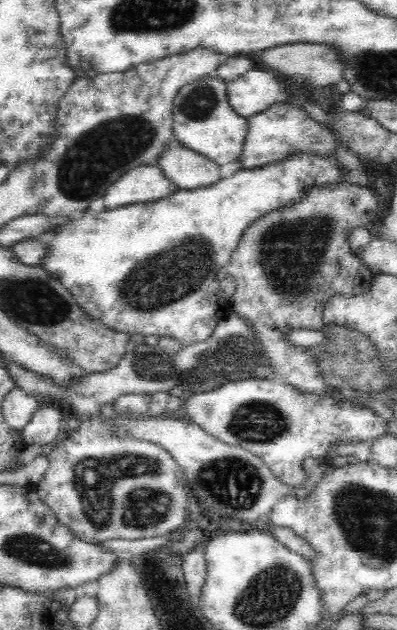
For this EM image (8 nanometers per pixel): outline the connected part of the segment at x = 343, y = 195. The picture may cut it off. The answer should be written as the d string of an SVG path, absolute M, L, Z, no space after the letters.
M344 182L342 184L316 186L316 188L308 190L308 194L304 194L298 202L292 202L290 206L280 206L278 210L272 210L272 212L268 212L268 214L264 214L264 216L256 218L256 220L252 222L252 224L250 224L250 226L248 226L248 228L242 233L236 250L234 250L229 263L226 266L228 275L232 276L236 283L235 293L230 297L230 300L233 304L233 311L238 314L240 318L243 318L248 322L248 324L252 327L252 330L256 333L261 345L265 348L270 358L270 364L274 369L274 379L277 382L286 383L302 393L316 393L317 396L329 391L327 385L324 383L323 376L320 373L318 365L316 365L316 361L314 361L314 351L312 351L312 349L308 349L308 347L295 347L292 345L292 343L288 342L288 339L286 339L286 332L290 332L290 330L298 330L298 328L324 328L324 326L326 326L326 321L324 321L323 310L327 302L332 297L335 297L336 295L353 297L370 290L374 274L353 252L350 243L348 243L348 232L352 232L354 228L360 228L360 226L368 226L368 224L372 224L372 222L376 220L376 216L378 216L378 198L372 188L370 188L370 186L361 187Z

